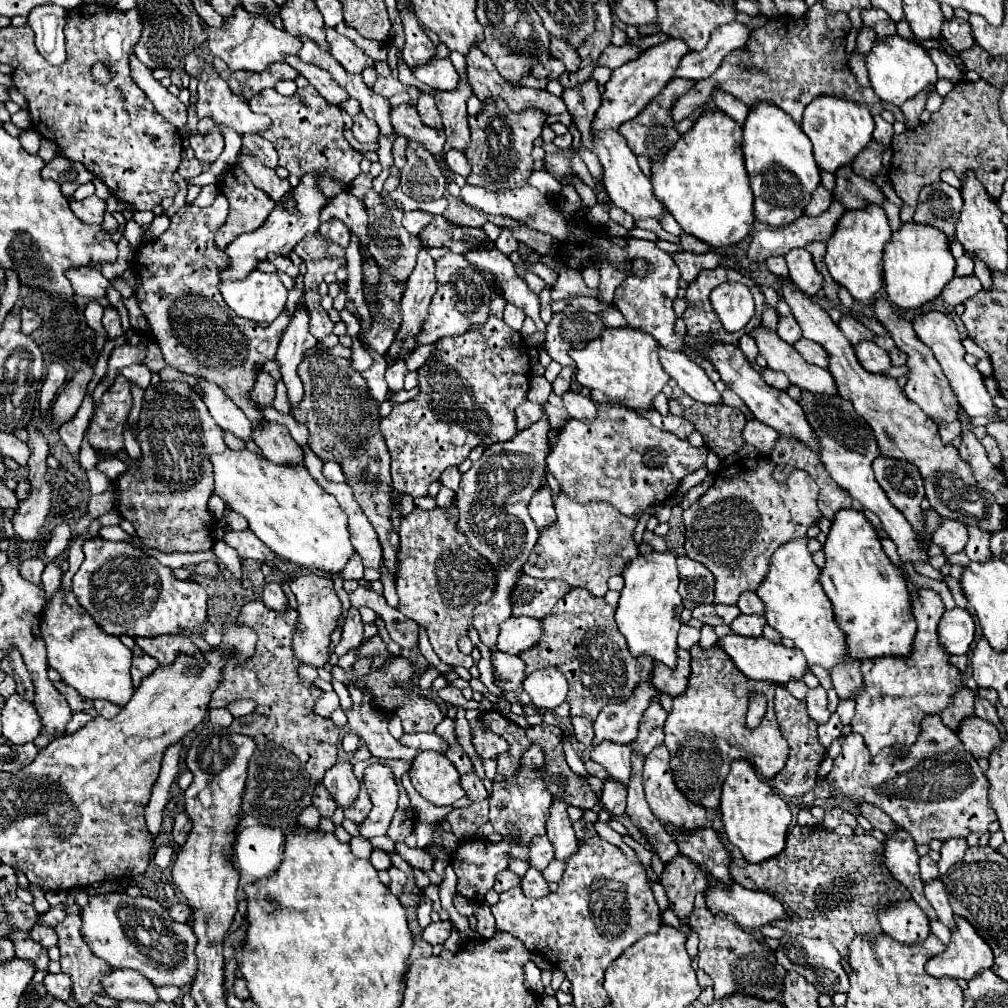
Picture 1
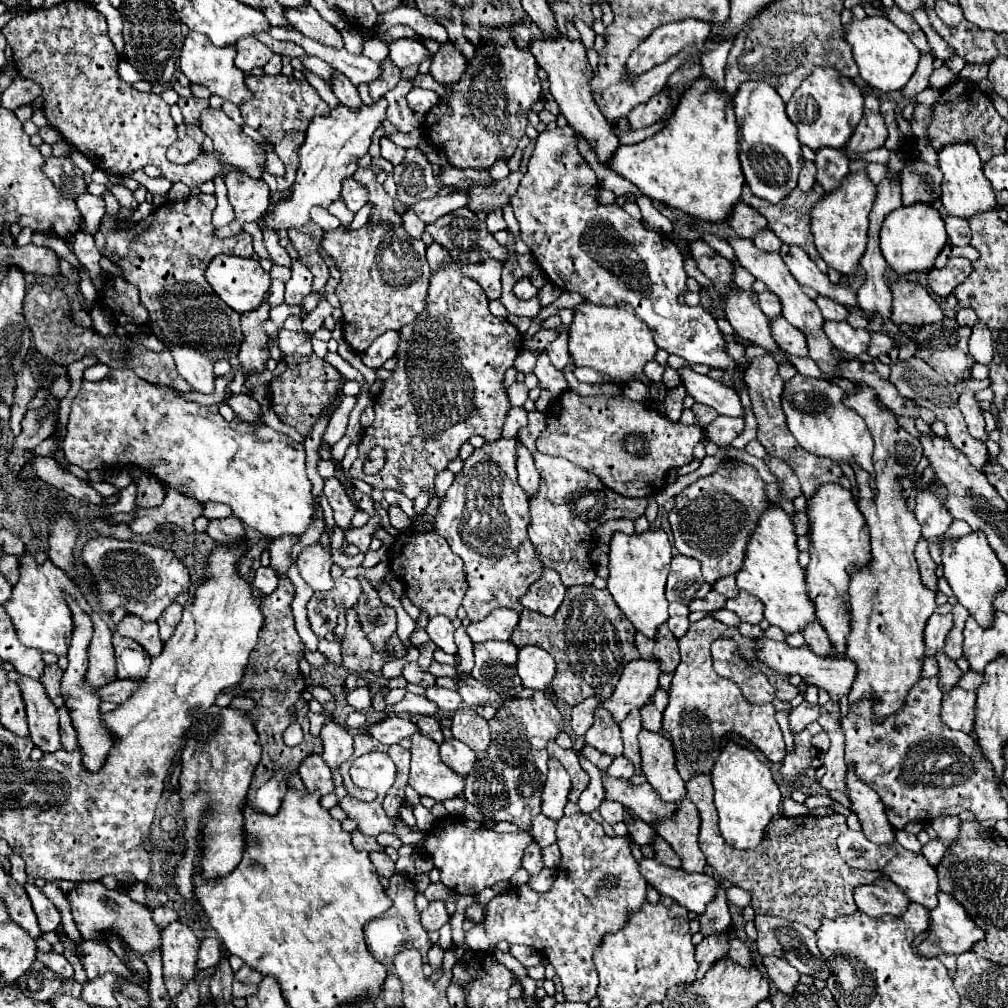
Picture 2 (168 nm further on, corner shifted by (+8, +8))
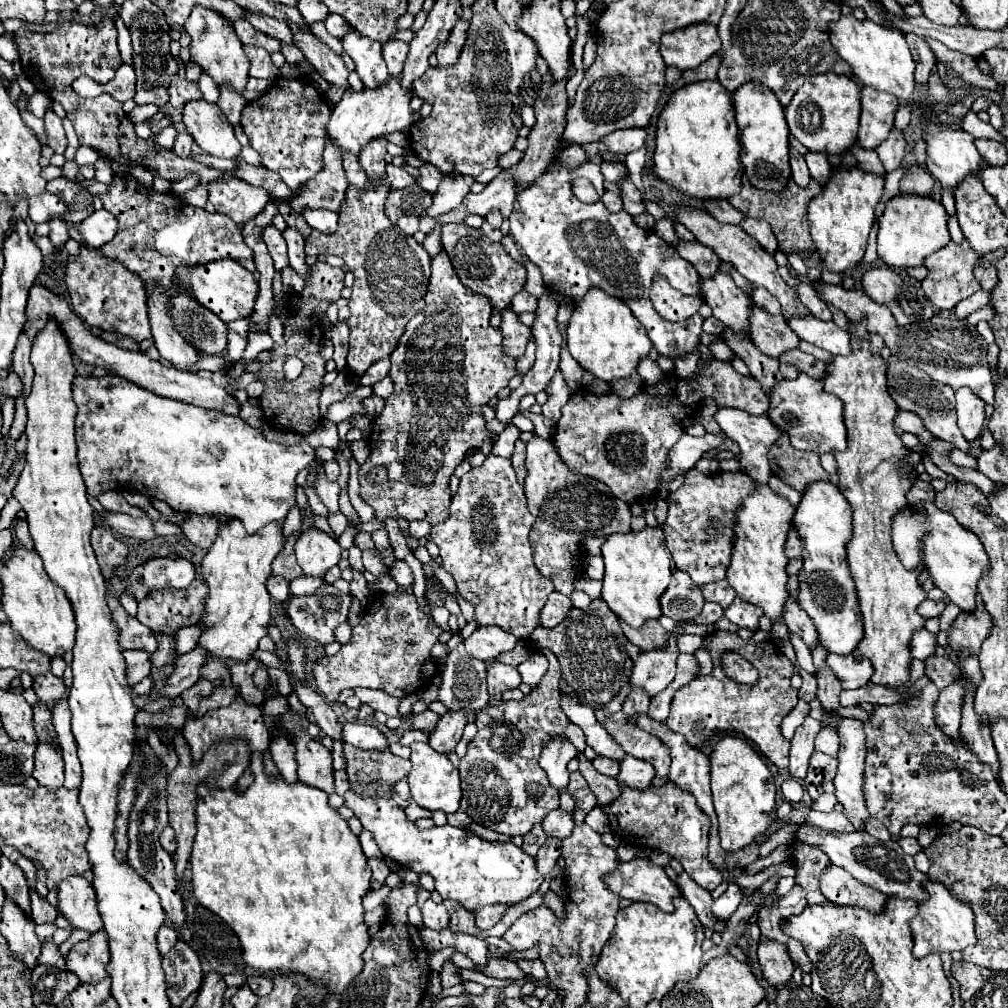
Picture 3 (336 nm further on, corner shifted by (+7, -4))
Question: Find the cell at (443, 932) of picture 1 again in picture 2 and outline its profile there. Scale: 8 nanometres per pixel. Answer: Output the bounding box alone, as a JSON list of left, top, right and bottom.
[422,901,450,931]

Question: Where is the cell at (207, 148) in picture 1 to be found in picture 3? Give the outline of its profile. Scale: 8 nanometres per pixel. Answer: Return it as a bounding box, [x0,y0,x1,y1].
[169,75,203,109]

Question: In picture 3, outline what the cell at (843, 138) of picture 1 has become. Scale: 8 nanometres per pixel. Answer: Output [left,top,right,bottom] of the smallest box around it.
[785,73,861,155]

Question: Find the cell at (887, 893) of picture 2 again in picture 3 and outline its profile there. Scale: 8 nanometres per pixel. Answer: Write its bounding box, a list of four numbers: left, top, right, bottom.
[819,865,887,913]

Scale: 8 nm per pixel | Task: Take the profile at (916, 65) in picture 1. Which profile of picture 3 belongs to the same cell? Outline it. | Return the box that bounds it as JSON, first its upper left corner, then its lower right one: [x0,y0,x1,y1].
[829,15,915,101]

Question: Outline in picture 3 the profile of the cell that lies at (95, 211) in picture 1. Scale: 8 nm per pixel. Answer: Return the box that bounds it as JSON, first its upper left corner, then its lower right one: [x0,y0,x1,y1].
[79,209,119,247]

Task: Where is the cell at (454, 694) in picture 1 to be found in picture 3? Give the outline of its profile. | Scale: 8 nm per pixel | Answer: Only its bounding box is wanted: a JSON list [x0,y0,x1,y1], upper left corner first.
[411,709,439,735]

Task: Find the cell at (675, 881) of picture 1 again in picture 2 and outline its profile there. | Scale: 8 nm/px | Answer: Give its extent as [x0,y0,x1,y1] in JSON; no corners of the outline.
[654,799,706,873]

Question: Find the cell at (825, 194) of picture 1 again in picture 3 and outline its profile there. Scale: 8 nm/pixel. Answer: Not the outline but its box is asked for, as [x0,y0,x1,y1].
[789,147,811,185]

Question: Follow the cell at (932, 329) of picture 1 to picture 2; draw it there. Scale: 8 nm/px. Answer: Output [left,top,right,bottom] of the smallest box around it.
[890,281,944,329]

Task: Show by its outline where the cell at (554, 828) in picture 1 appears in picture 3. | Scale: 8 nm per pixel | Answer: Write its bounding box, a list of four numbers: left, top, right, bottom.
[539,735,577,789]

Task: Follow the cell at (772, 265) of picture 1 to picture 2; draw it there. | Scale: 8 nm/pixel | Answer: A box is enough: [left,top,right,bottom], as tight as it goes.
[754,231,782,251]

